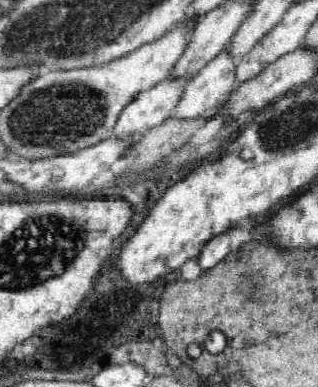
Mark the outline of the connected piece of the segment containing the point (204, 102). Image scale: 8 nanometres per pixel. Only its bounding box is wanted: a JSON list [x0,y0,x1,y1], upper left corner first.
[173,49,237,118]

